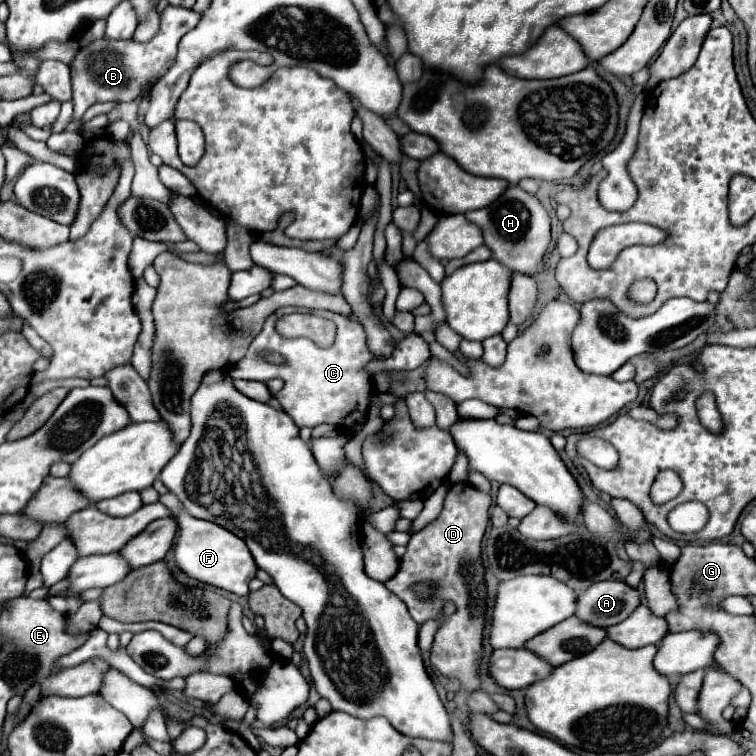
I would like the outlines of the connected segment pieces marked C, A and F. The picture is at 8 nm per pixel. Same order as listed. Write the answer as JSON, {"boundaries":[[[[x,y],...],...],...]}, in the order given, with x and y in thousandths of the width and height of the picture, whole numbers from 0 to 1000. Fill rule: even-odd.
{"boundaries":[[[[378,405],[357,415],[347,431],[347,439],[333,450],[328,458],[325,471],[312,479],[304,489],[304,500],[323,500],[323,503],[347,503],[347,500],[373,500],[376,513],[365,521],[373,540],[386,550],[394,566],[415,566],[421,561],[439,561],[455,563],[460,569],[471,569],[474,561],[481,561],[487,553],[487,540],[492,529],[492,495],[484,489],[487,479],[497,476],[492,463],[484,455],[484,437],[476,426],[460,423],[452,415],[442,415],[434,410],[421,410],[418,415],[434,421],[444,429],[444,450],[437,460],[421,460],[407,447],[373,447],[362,426],[373,415],[389,413],[392,407]],[[362,463],[370,466],[376,479],[373,481],[354,481],[341,474],[341,466]]],[[[802,767],[788,770],[762,794],[762,815],[783,828],[804,831],[836,812],[847,799],[844,780],[833,778],[828,770]]],[[[246,677],[235,683],[235,693],[238,704],[230,722],[233,749],[257,767],[272,770],[278,775],[294,778],[315,788],[328,788],[328,770],[339,762],[339,743],[331,728],[325,725],[323,714],[317,714],[315,709],[310,709],[307,704],[283,690],[270,690]]]]}

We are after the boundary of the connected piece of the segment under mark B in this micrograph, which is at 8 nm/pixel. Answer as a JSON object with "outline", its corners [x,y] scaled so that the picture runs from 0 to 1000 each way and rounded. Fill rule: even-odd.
{"outline":[[[222,5],[217,16],[212,16],[212,40],[198,56],[180,56],[175,50],[169,53],[146,53],[140,48],[108,61],[95,82],[95,135],[98,135],[98,153],[95,161],[103,161],[108,151],[127,135],[175,135],[183,132],[193,119],[196,111],[204,111],[212,106],[230,85],[235,56],[238,50],[262,34],[267,19],[228,8]],[[119,74],[119,85],[116,85]]]}

